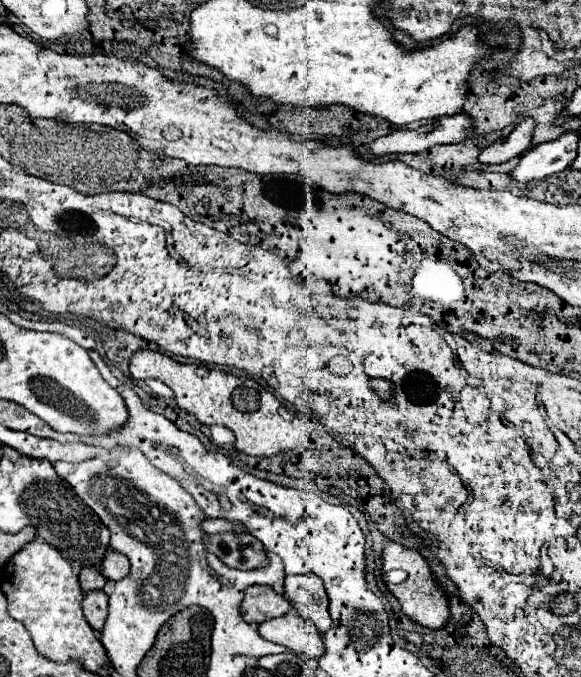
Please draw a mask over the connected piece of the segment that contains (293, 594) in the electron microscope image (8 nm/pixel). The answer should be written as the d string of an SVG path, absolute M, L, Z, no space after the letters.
M310 573L288 575L284 587L284 595L288 597L288 601L298 609L302 617L312 621L320 629L320 633L332 627L332 619L328 613L328 595L324 591L322 579Z

